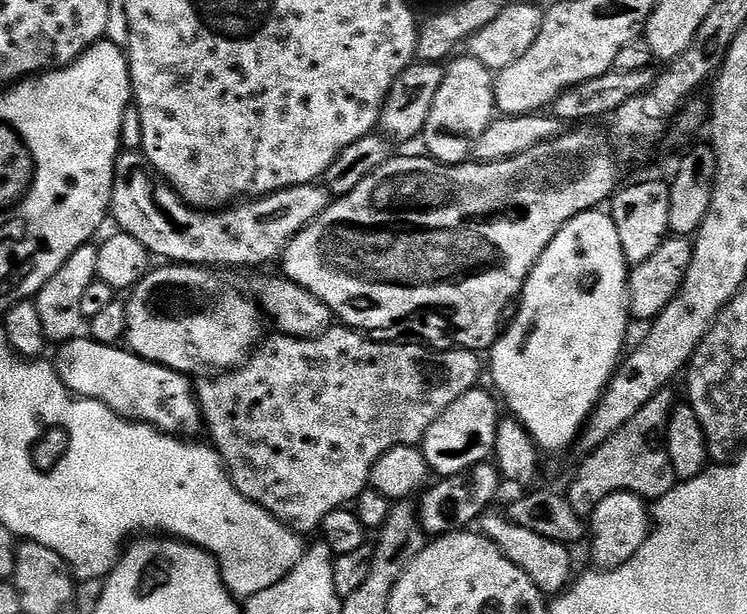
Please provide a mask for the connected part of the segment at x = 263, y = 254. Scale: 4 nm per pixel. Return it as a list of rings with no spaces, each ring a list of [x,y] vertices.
[[[121,151],[116,159],[116,177],[112,187],[110,216],[113,221],[116,219],[115,227],[119,231],[138,238],[138,242],[142,242],[142,246],[146,246],[146,250],[152,253],[153,257],[160,259],[161,256],[161,261],[164,262],[219,266],[224,270],[256,268],[259,264],[268,264],[275,256],[276,259],[283,257],[284,247],[306,225],[314,222],[314,218],[321,216],[330,203],[330,193],[327,187],[313,182],[299,184],[293,188],[283,188],[280,192],[270,192],[266,196],[248,198],[235,206],[225,207],[223,210],[193,208],[170,187],[168,179],[144,157],[143,151],[135,151]]]

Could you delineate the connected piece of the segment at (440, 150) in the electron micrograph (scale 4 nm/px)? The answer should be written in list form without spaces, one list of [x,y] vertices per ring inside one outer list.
[[[471,54],[463,55],[457,55],[445,67],[442,86],[434,94],[430,118],[424,123],[422,141],[428,147],[427,155],[439,164],[465,163],[473,155],[476,139],[492,125],[496,112],[493,72]]]

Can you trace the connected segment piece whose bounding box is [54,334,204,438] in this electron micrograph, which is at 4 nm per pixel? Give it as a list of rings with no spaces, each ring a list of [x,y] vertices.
[[[88,334],[67,340],[55,351],[56,373],[72,395],[102,402],[124,419],[149,424],[161,432],[181,438],[196,438],[199,432],[201,435],[204,416],[200,413],[193,381],[185,373],[176,372],[164,364],[151,364],[129,352],[127,347],[103,344]]]

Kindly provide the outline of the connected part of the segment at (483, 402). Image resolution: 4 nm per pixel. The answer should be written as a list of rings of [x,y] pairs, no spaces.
[[[477,386],[462,394],[462,398],[458,398],[458,402],[454,402],[454,406],[450,406],[450,410],[446,410],[446,414],[442,414],[442,418],[438,418],[430,430],[426,430],[422,451],[429,469],[437,477],[457,476],[460,472],[467,472],[476,464],[485,463],[495,453],[502,412],[496,409],[497,397],[491,391],[483,392],[482,389]]]

